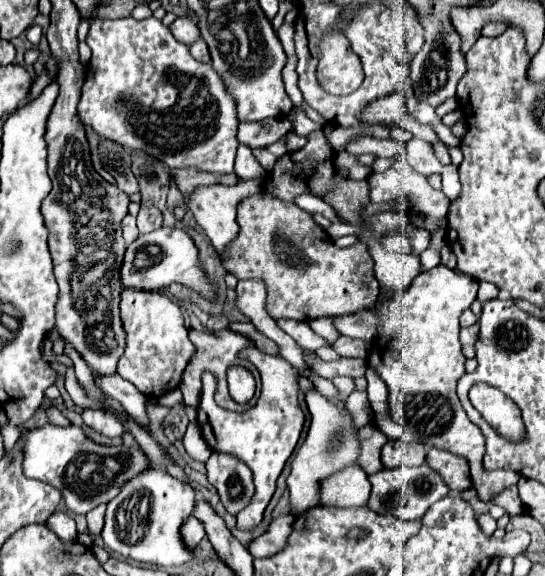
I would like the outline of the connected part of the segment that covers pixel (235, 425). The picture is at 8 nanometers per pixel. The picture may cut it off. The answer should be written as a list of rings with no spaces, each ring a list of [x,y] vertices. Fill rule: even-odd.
[[[246,348],[242,356],[252,360],[252,364],[260,370],[260,376],[262,376],[262,396],[258,398],[256,406],[242,414],[228,412],[216,406],[214,396],[202,396],[201,391],[198,424],[200,424],[204,440],[208,442],[212,450],[232,454],[252,470],[252,480],[256,488],[254,496],[250,504],[242,512],[236,514],[238,528],[248,530],[262,520],[264,508],[268,506],[276,490],[276,480],[300,440],[306,418],[298,402],[298,390],[300,390],[298,372],[292,364],[288,364],[282,356],[272,356],[272,354],[260,352],[258,348]]]

